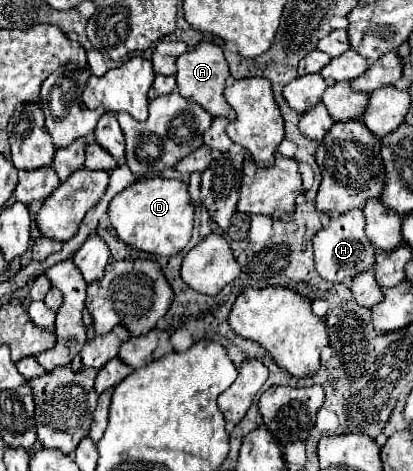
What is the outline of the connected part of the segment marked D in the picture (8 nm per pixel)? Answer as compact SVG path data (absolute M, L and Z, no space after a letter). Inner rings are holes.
M148 178L144 182L134 182L122 190L122 194L110 202L108 218L118 238L130 248L156 256L174 256L190 242L194 226L194 204L184 182Z

